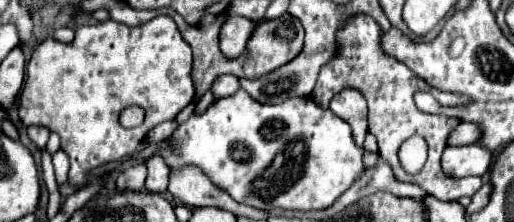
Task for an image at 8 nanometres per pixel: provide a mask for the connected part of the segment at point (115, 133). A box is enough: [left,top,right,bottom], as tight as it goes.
[19,16,193,186]

